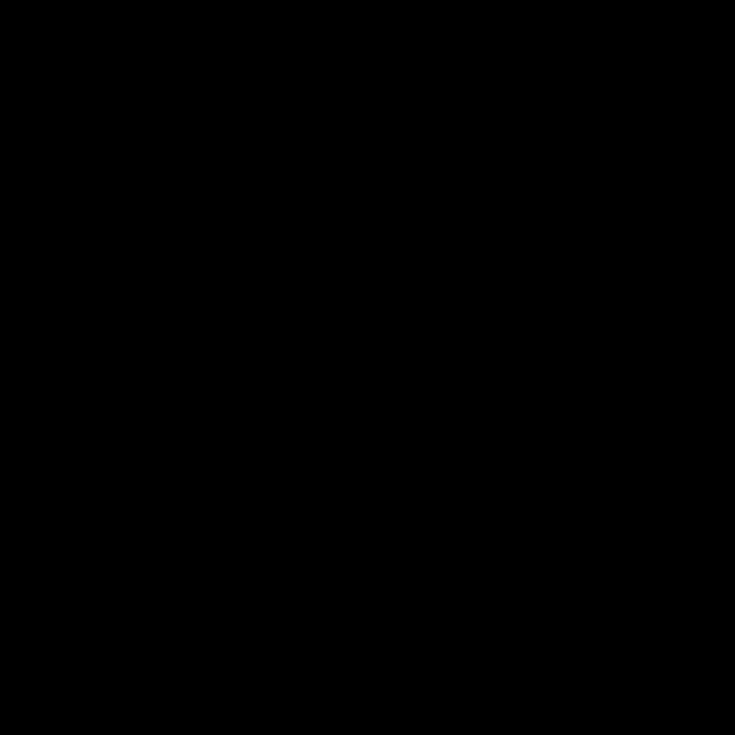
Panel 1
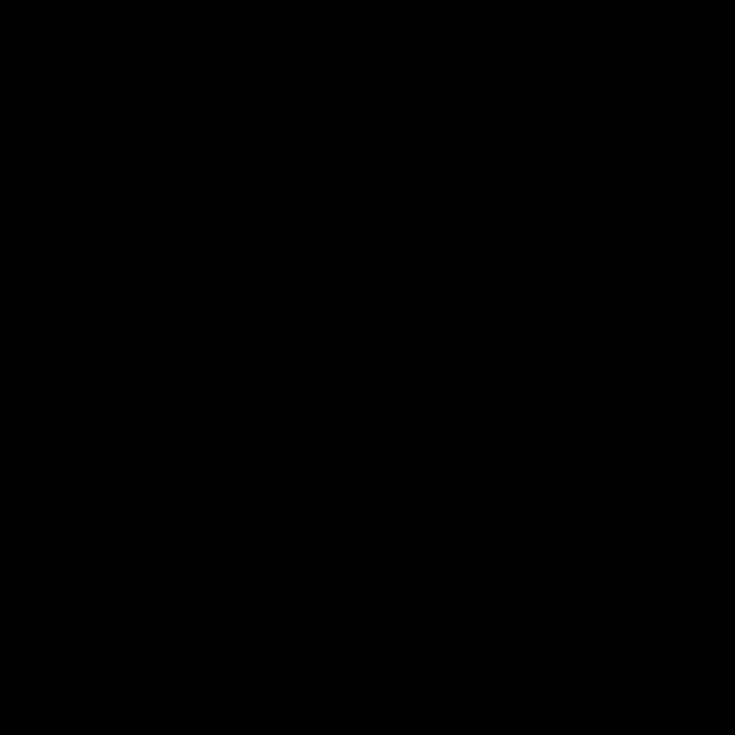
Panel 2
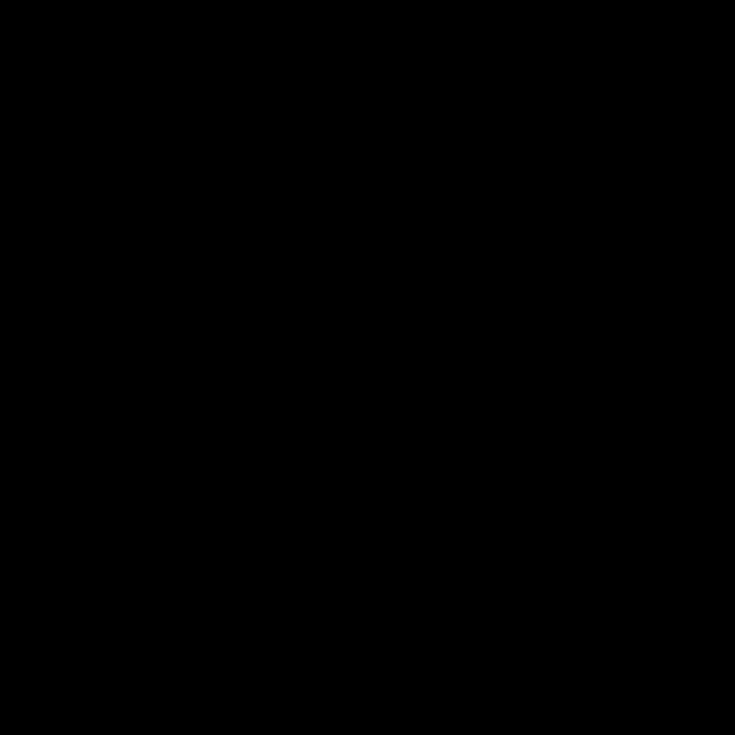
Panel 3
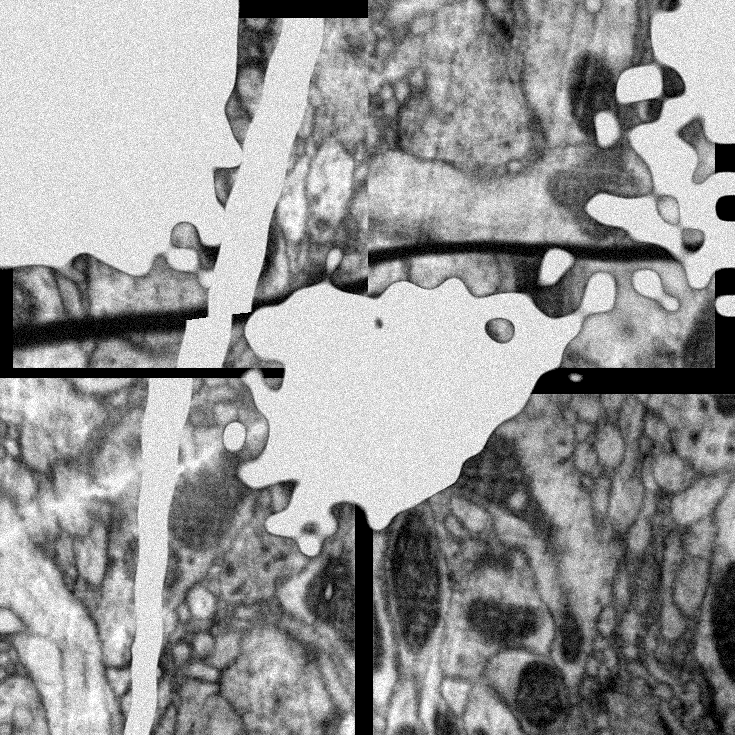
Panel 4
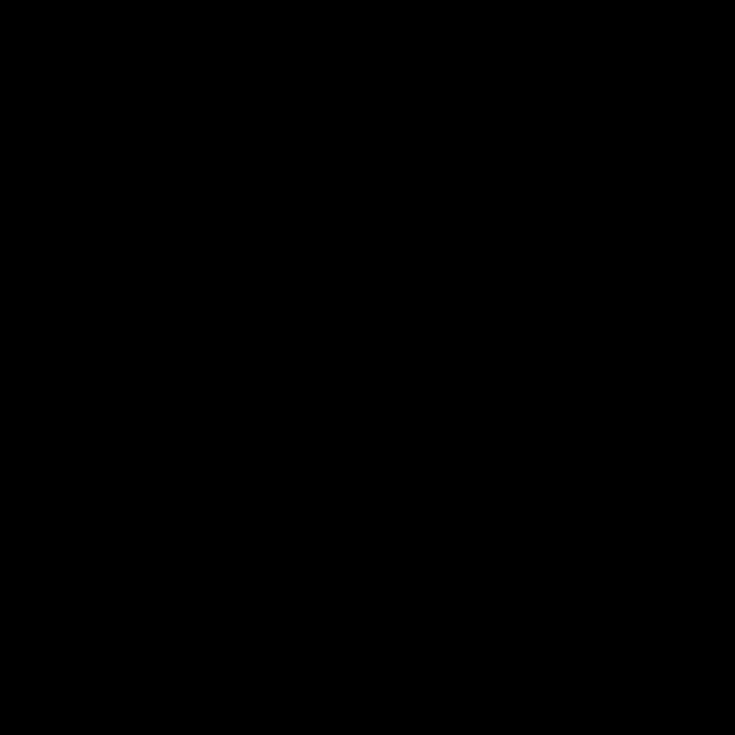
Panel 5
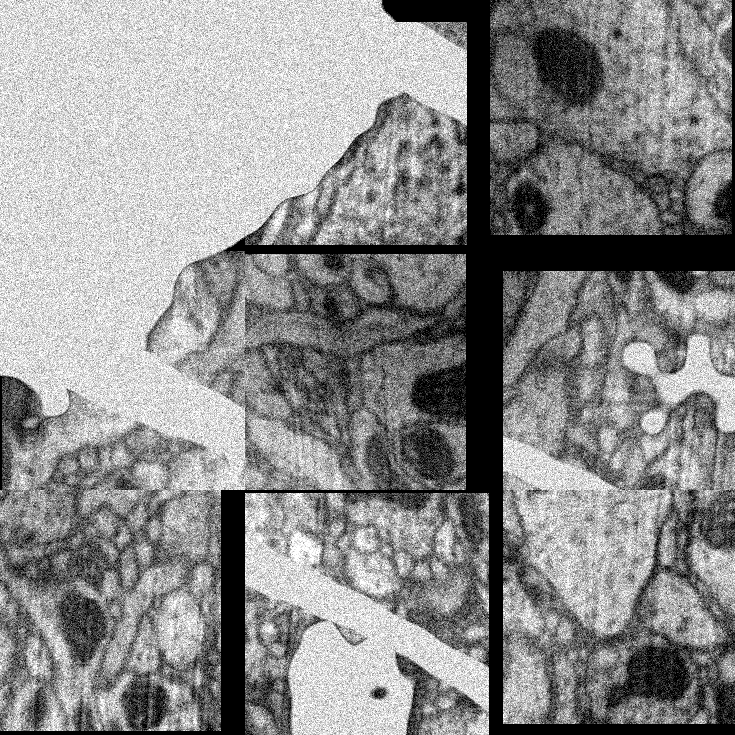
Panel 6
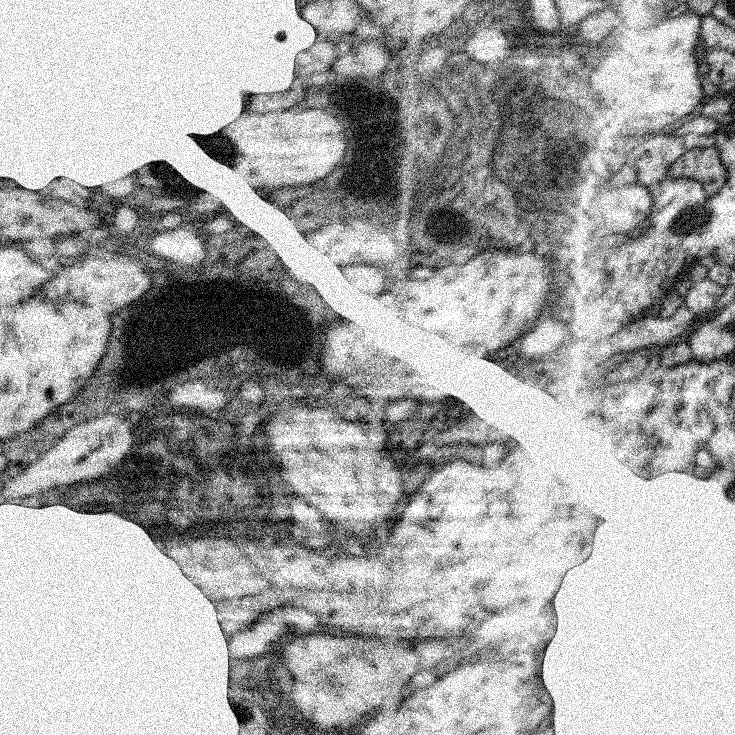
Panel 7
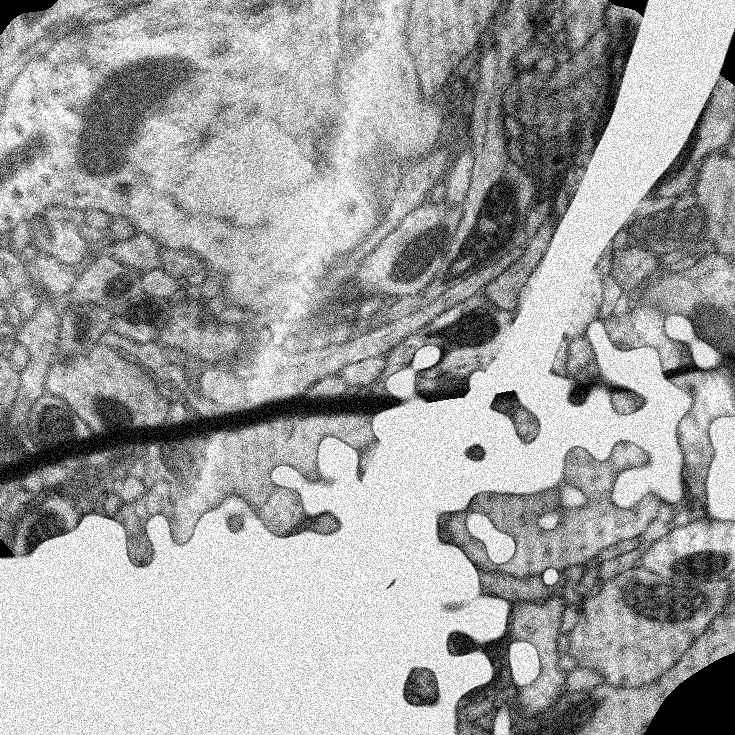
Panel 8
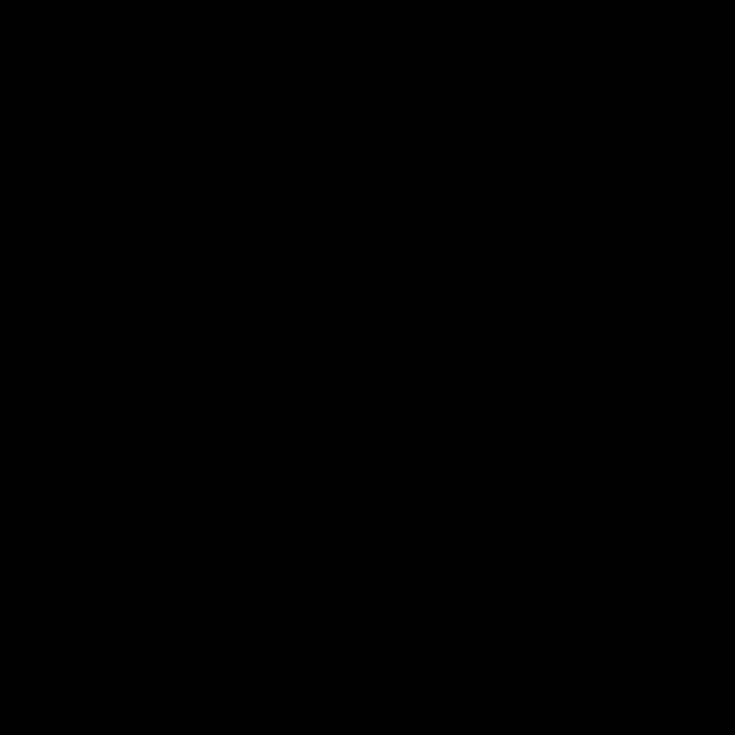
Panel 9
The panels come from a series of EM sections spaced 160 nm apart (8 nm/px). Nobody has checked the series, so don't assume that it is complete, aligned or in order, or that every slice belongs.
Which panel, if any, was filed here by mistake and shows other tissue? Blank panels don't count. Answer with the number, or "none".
7

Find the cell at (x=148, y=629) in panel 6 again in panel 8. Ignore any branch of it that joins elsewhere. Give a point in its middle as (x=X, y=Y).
(x=505, y=290)

